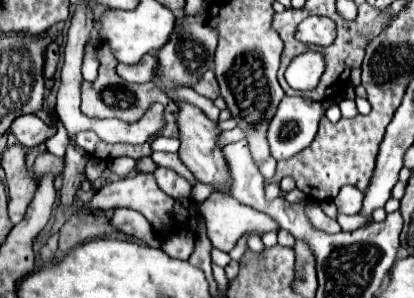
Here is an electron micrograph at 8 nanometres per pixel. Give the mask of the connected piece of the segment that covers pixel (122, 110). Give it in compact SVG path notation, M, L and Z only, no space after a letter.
M102 42L96 56L98 56L98 62L100 62L98 78L94 82L82 82L82 106L80 106L82 114L86 114L88 118L96 118L96 120L100 120L100 118L118 118L118 120L124 120L124 122L132 124L132 122L140 120L140 116L150 108L150 104L160 102L160 104L166 106L166 128L160 134L168 138L178 138L178 124L176 124L178 106L176 106L176 102L171 100L164 90L160 90L152 82L148 82L148 84L132 84L132 82L126 82L124 78L120 78L116 74L118 60L112 56L108 44Z

